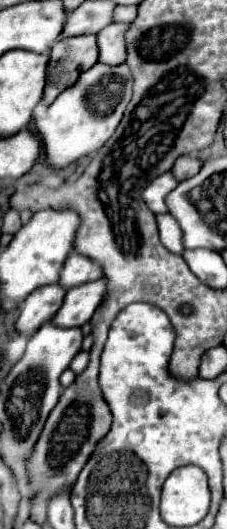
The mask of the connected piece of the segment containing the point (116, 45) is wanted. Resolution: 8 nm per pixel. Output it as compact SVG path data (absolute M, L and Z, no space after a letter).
M111 23L97 33L99 63L121 65L125 61L125 49L123 49L125 31L127 31L127 23Z

